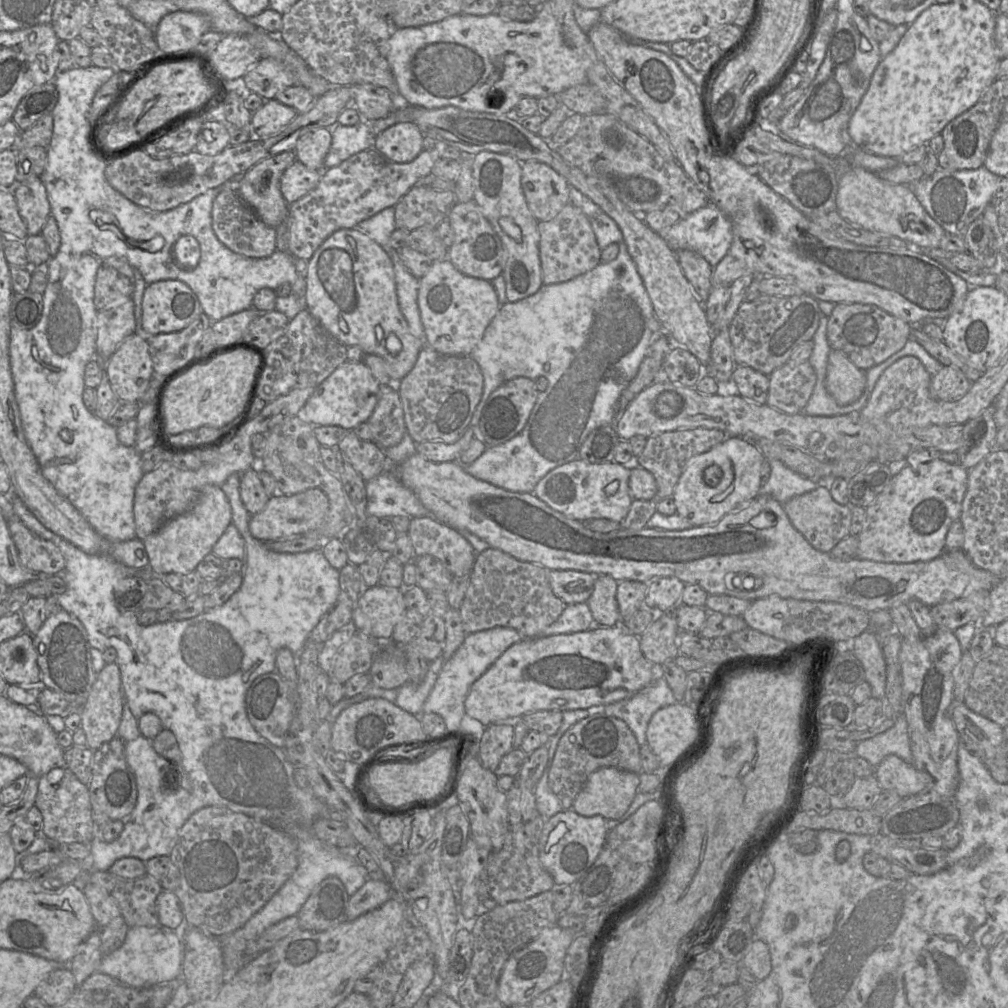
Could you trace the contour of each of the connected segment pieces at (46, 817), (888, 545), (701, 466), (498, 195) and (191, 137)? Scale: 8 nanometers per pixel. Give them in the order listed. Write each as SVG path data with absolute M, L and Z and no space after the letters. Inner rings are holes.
M54 768L38 778L34 806L42 814L42 833L53 844L90 844L98 838L98 826L92 818L88 786L81 783L68 768Z
M941 459L907 465L866 507L865 527L857 535L859 559L884 563L929 561L941 555L949 527L962 512L968 469Z
M728 436L710 450L693 456L673 491L677 513L697 527L715 524L725 515L747 507L760 494L761 468L766 460L752 440L737 436Z
M482 151L473 162L473 201L500 237L506 250L502 276L508 302L516 302L535 294L543 285L539 255L538 220L530 212L522 187L522 163L512 156Z
M202 114L178 123L162 139L149 145L145 152L152 158L164 159L193 151L204 121Z

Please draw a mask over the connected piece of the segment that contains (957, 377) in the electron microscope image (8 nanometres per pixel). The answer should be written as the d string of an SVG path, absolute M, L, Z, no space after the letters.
M943 366L931 378L930 394L938 401L955 401L962 398L969 391L972 383L959 368Z

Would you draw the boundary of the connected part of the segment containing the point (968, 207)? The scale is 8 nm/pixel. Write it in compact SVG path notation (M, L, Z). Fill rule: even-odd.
M985 166L964 170L939 169L932 176L910 184L910 187L928 214L945 231L963 238L969 225L992 202L1000 179L1000 176L990 172Z

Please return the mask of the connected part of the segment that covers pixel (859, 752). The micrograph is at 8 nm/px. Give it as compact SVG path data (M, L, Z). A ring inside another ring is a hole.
M905 714L899 715L894 725L874 737L857 743L855 755L866 759L874 768L888 755L896 755L907 763L912 763L913 756Z

